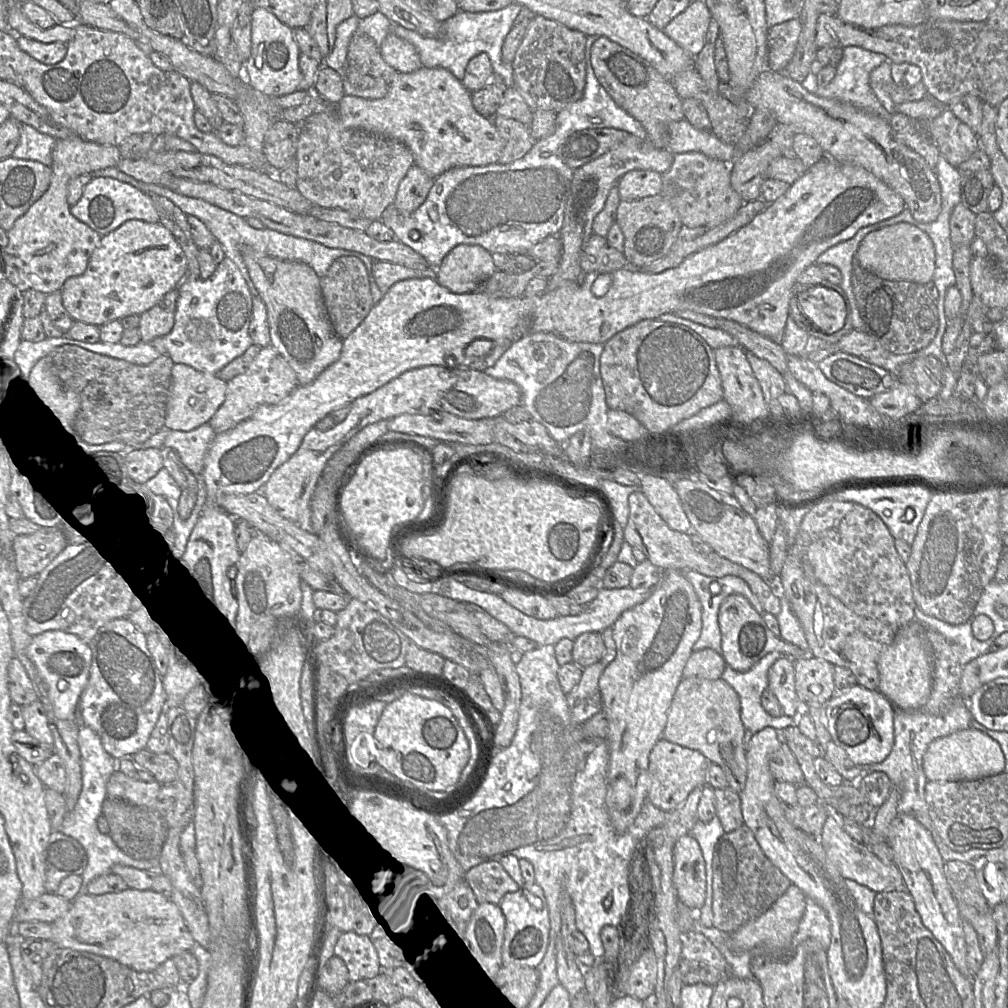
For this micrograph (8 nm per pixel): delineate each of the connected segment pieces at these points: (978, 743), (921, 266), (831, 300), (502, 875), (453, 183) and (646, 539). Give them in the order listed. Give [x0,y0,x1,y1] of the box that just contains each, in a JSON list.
[[923,728,1005,781],[855,222,935,285],[797,285,846,334],[462,861,510,905],[380,36,647,268],[623,490,780,616]]

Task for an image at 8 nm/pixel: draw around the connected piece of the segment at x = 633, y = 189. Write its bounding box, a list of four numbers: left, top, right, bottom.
[617,170,662,201]

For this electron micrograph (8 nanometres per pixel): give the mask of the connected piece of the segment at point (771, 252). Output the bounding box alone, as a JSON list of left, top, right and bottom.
[201,155,905,507]

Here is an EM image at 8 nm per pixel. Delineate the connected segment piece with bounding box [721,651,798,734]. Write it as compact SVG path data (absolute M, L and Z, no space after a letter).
M773 651L766 654L746 672L738 672L726 666L721 679L727 682L740 699L740 717L745 730L752 734L771 727L780 733L787 727L797 726L798 717L782 714L773 717L761 705L761 695L768 688L768 671L783 654Z

